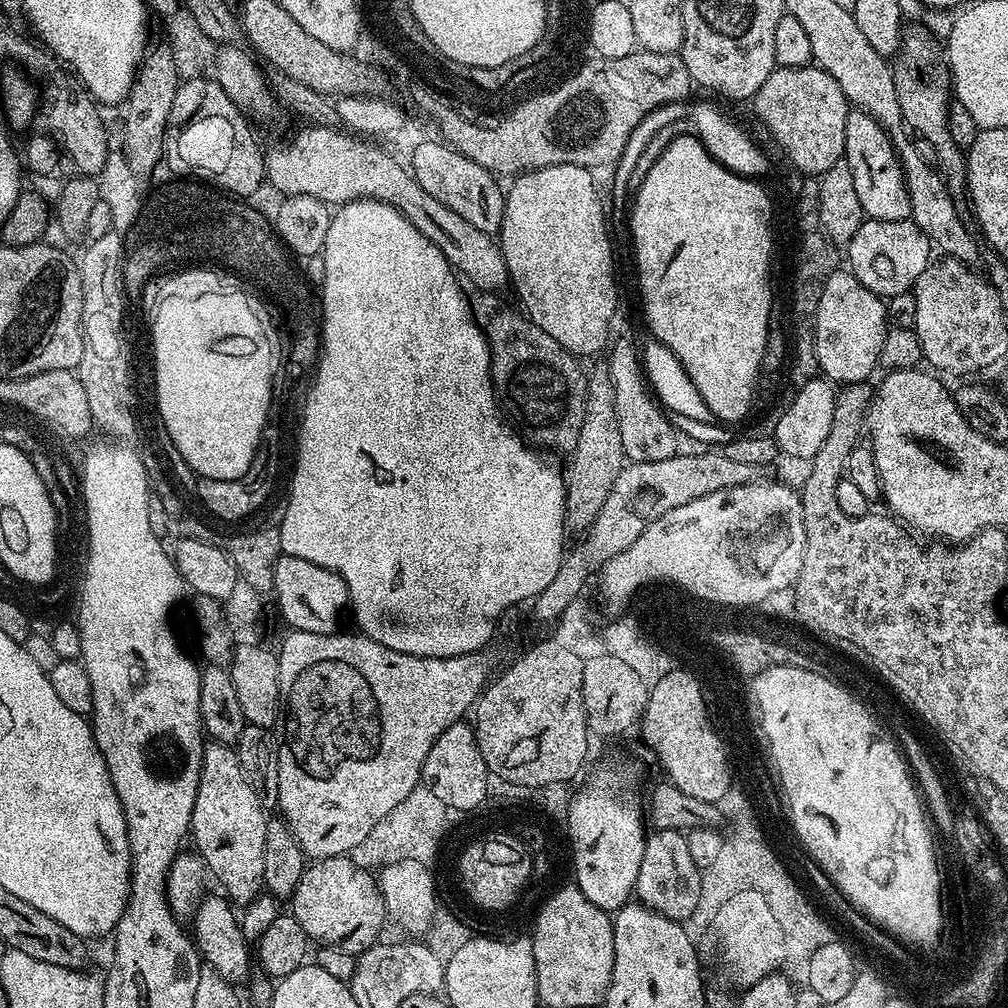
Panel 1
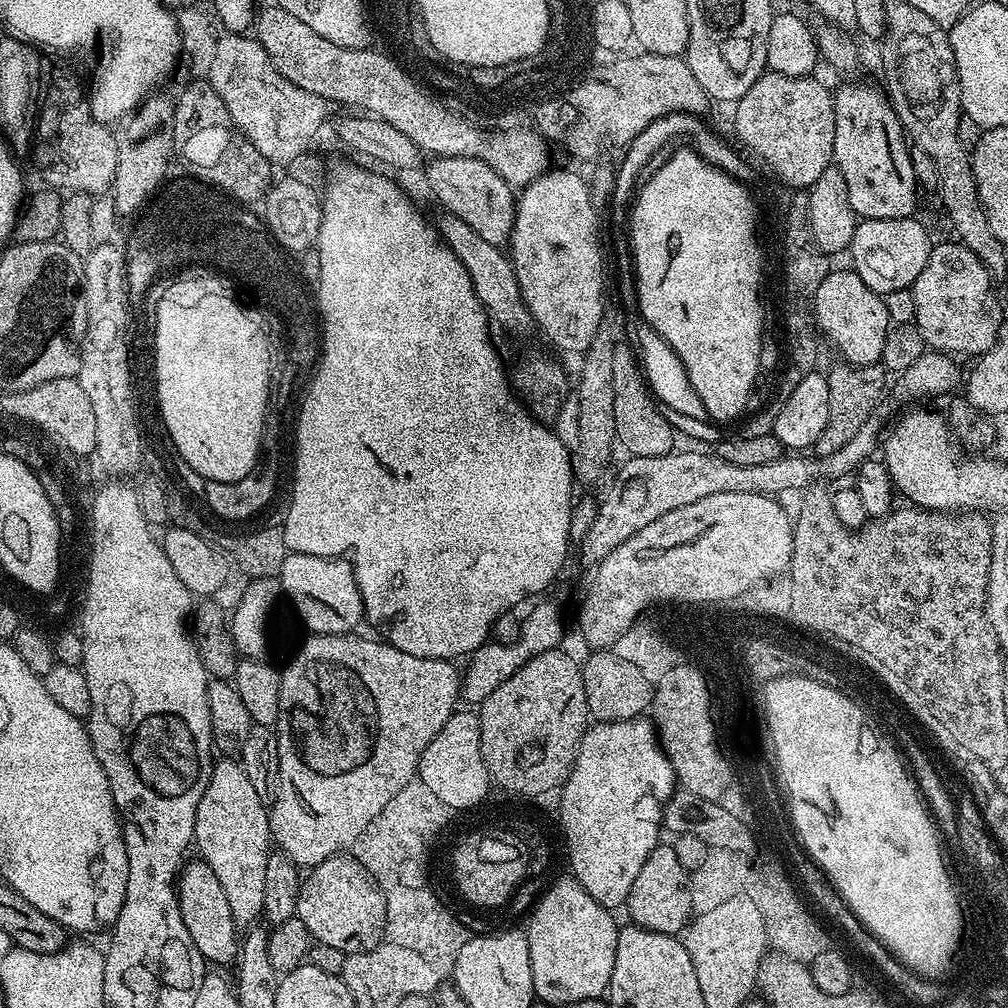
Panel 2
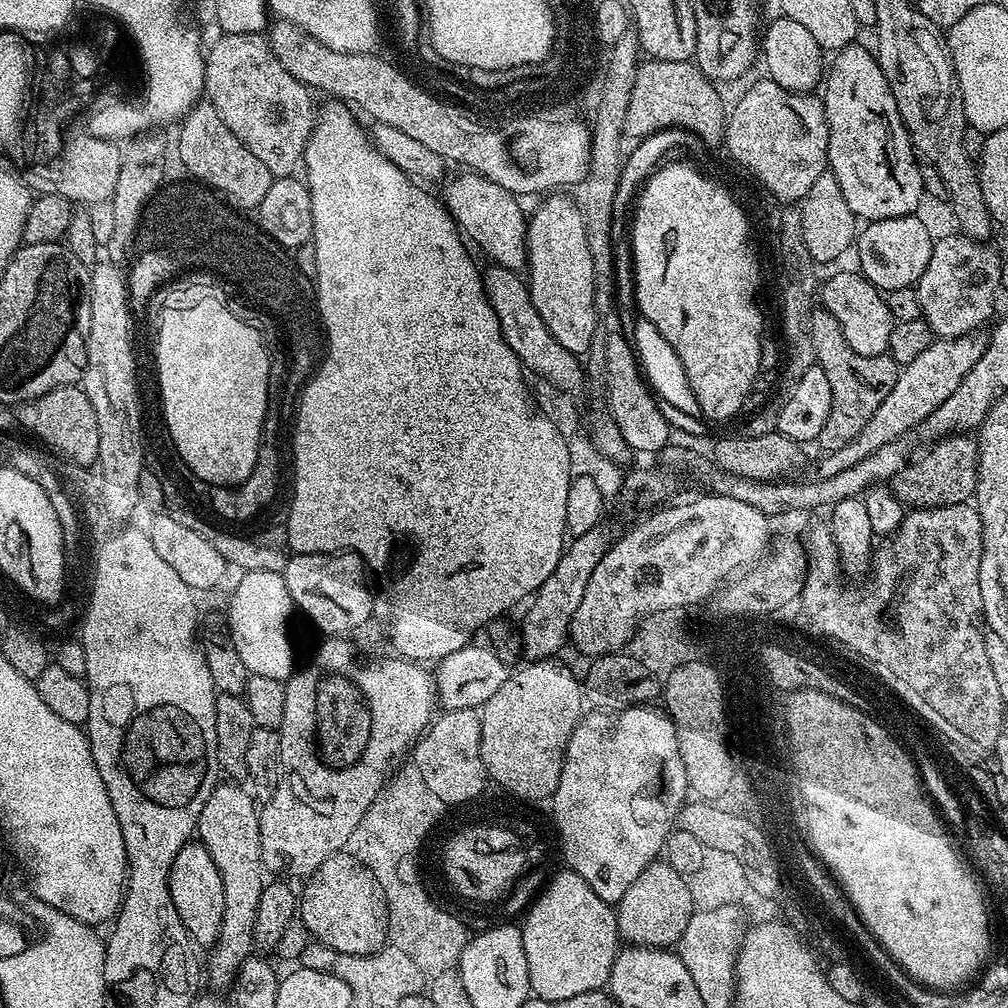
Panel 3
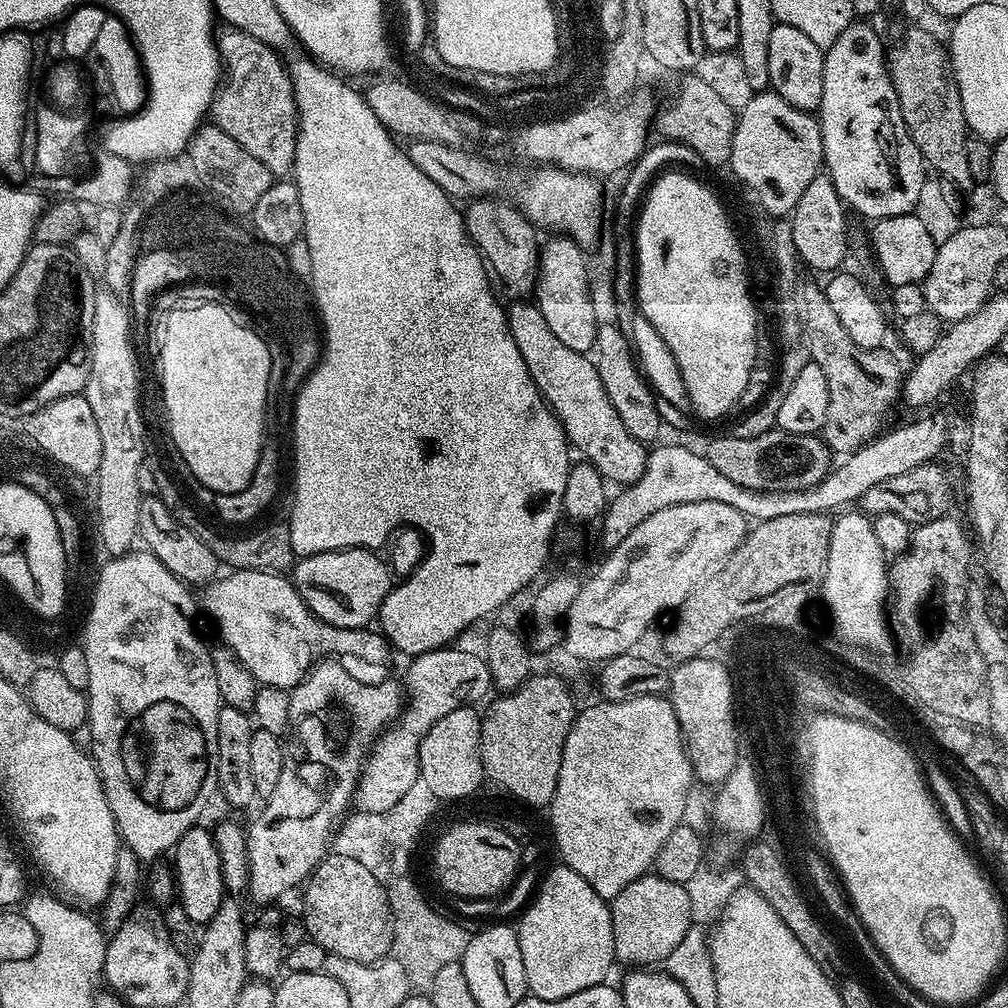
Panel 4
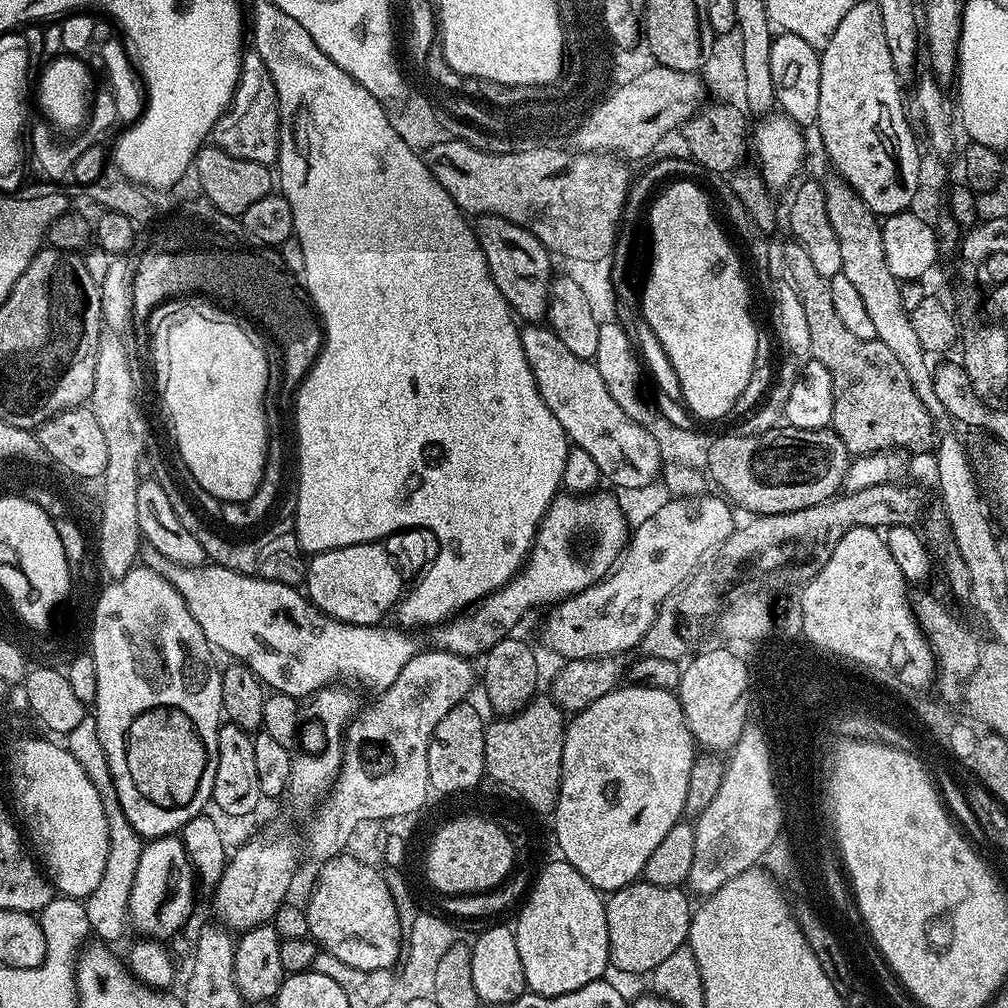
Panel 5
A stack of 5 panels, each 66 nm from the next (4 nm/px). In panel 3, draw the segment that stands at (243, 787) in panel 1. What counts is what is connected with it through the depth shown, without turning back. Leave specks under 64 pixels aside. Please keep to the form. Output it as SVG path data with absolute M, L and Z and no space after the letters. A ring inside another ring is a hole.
M220 782L206 798L202 814L196 820L199 843L210 850L218 874L222 874L222 930L206 956L206 974L218 986L228 987L235 981L242 962L253 955L254 918L266 883L266 869L260 845L260 813L253 793L236 782Z

